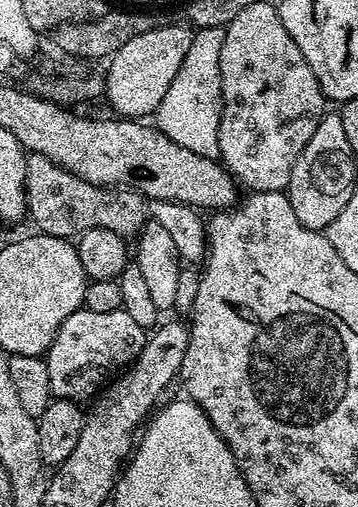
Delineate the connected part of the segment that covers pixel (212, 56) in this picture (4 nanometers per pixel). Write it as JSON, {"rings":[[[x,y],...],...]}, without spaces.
{"rings":[[[200,28],[194,31],[192,45],[188,45],[188,53],[180,64],[176,77],[172,77],[172,85],[168,85],[168,93],[164,93],[164,101],[160,101],[156,112],[156,126],[164,133],[164,137],[172,137],[176,145],[184,145],[184,149],[192,149],[200,153],[200,157],[218,159],[218,134],[220,133],[220,117],[222,116],[222,82],[220,81],[220,49],[224,45],[226,28]]]}

